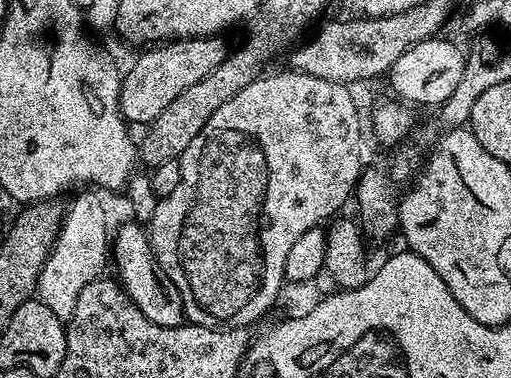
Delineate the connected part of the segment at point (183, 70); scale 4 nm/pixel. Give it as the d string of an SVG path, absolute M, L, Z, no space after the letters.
M221 36L178 38L162 42L138 53L141 55L134 60L133 67L129 71L127 69L124 71L121 80L119 108L126 123L142 122L142 124L148 124L153 122L159 116L159 112L163 112L163 108L167 108L167 104L171 104L171 100L175 100L175 96L179 96L179 92L187 92L187 88L191 88L191 84L199 84L199 80L203 80L203 76L215 72L215 68L219 68L219 64L223 64L227 53L223 39L224 37Z

